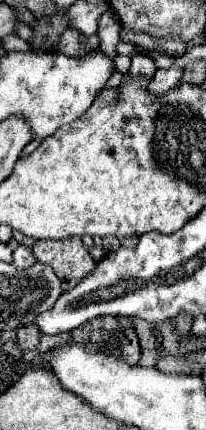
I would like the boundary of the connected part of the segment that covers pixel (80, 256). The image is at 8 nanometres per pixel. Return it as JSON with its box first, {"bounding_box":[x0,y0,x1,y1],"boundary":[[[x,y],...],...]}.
{"bounding_box":[30,236,96,290],"boundary":[[[80,236],[64,238],[64,240],[36,240],[30,246],[32,254],[40,262],[48,262],[62,280],[62,288],[70,290],[72,286],[80,284],[86,274],[96,270],[96,262],[92,260],[88,248],[82,244]]]}

